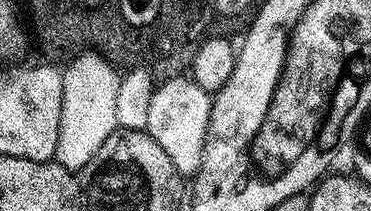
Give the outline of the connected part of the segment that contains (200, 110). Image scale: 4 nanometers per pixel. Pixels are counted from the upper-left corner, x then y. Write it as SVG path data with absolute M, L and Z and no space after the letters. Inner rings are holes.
M168 76L164 83L157 85L150 100L150 120L147 134L156 141L174 160L174 168L182 176L195 175L200 166L200 152L204 149L204 135L208 129L208 117L212 111L213 95L203 90L188 76Z

